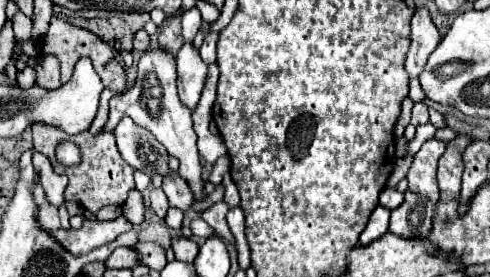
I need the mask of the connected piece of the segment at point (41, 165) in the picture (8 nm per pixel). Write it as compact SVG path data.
M33 151L33 165L37 169L37 177L39 177L39 183L43 185L45 189L45 195L47 195L47 201L51 205L55 205L57 209L65 203L65 187L67 187L67 179L65 175L57 175L49 163L49 159L39 153L39 151Z

